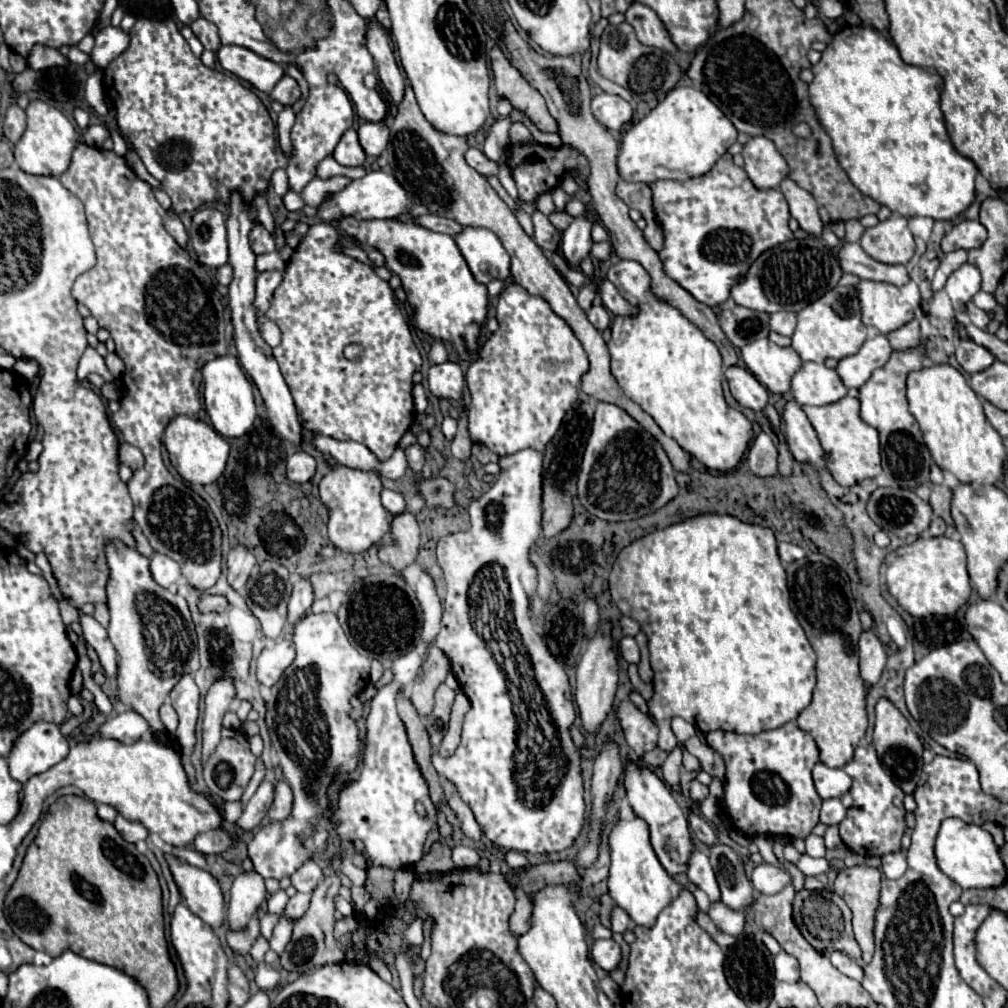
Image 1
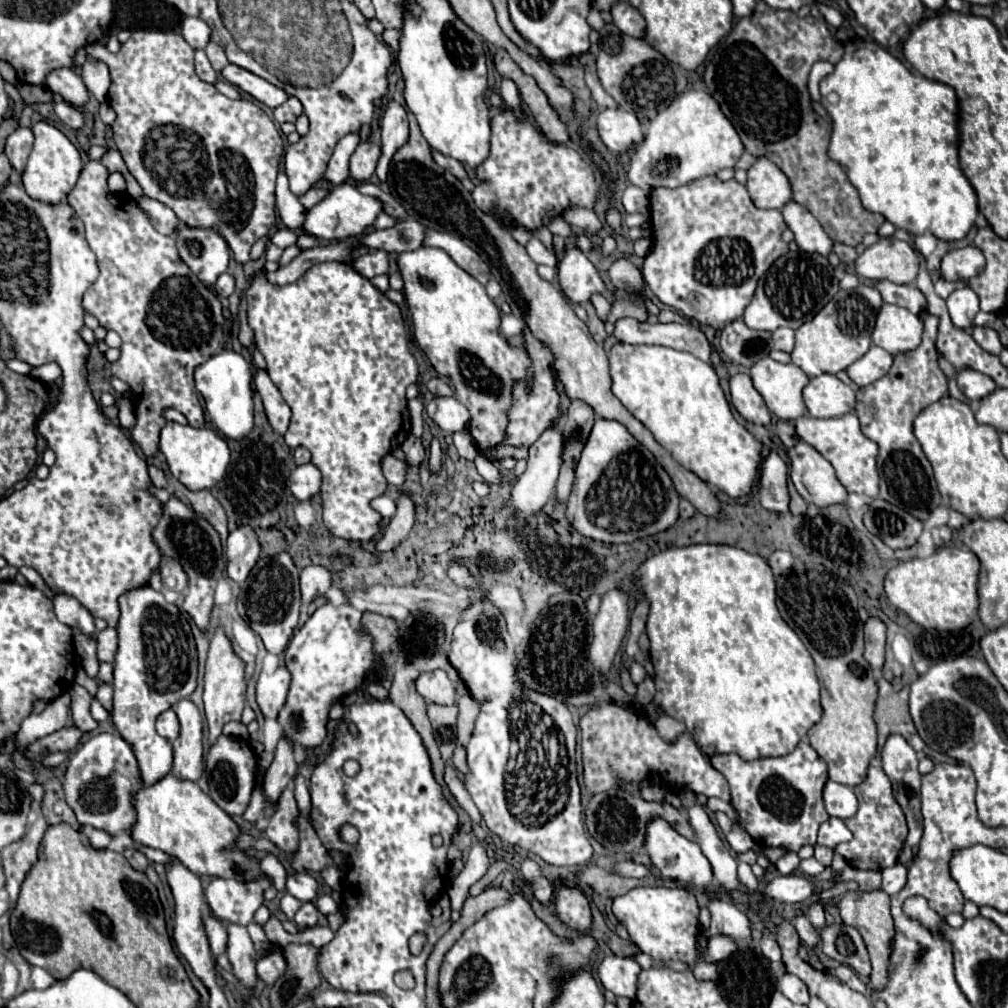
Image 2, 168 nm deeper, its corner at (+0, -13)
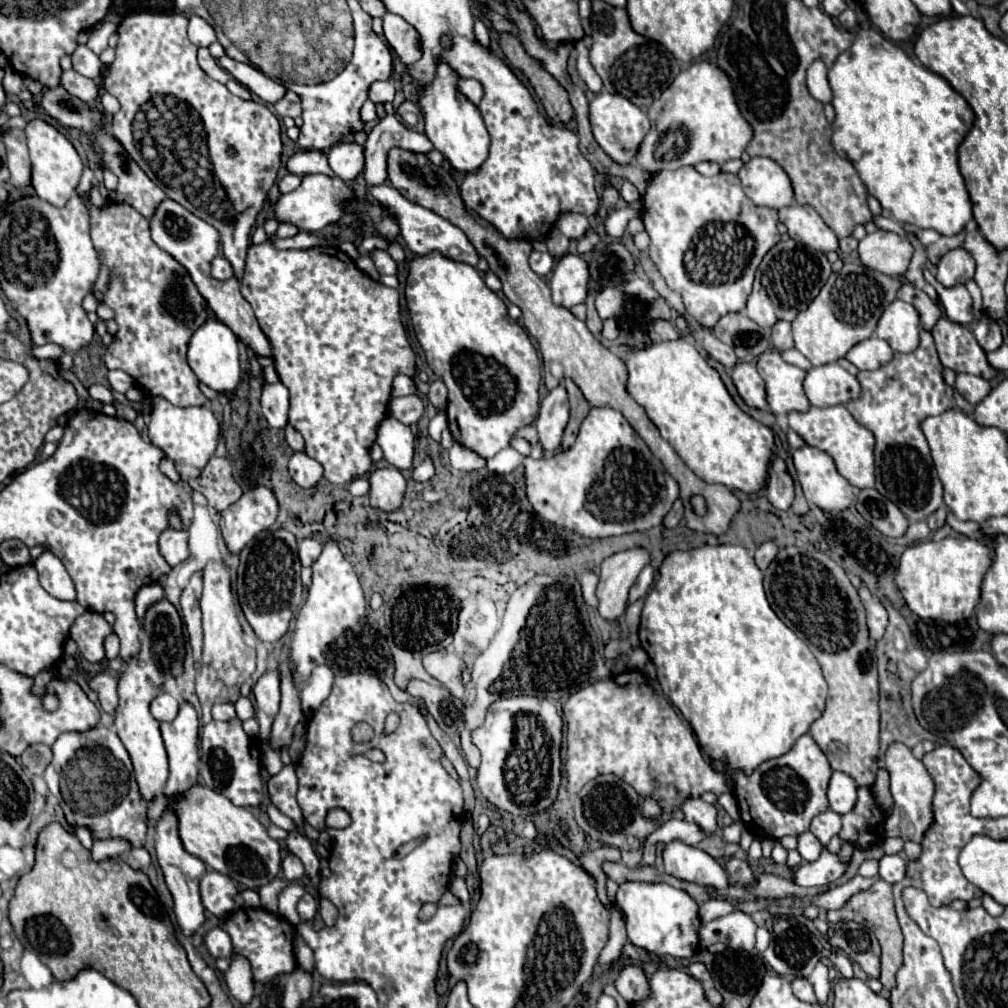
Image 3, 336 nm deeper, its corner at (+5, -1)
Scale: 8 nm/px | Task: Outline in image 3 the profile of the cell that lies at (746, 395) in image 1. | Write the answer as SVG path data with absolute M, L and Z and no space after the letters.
M739 361L733 371L731 371L731 379L737 387L737 393L741 395L741 399L755 409L767 409L767 401L765 401L765 383L761 379L761 375L757 373L755 363L745 363Z

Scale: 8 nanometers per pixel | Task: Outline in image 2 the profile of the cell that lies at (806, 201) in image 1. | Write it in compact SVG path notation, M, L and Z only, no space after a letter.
M790 201L782 209L782 215L784 215L786 225L794 233L794 239L802 251L818 253L824 257L828 257L832 253L832 247L834 247L832 239L824 233L822 225L818 223L818 219L808 209Z

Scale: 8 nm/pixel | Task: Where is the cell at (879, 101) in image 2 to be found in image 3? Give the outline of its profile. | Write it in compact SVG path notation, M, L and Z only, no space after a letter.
M859 29L853 45L837 57L827 77L835 107L833 149L853 163L869 195L901 223L935 229L941 235L959 233L971 219L971 199L957 165L957 147L973 127L969 103L949 81L923 65L915 65L903 49L889 43L875 29Z

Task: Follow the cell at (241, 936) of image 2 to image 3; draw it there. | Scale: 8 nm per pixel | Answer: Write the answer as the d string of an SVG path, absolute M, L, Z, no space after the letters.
M239 953L231 955L231 965L225 971L225 983L229 987L229 993L241 1003L241 1007L247 1007L253 999L253 973L251 965L245 957Z

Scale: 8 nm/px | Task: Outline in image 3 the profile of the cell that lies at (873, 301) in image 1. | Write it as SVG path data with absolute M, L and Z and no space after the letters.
M897 299L885 307L875 335L885 339L893 351L911 353L919 345L919 313L913 305Z

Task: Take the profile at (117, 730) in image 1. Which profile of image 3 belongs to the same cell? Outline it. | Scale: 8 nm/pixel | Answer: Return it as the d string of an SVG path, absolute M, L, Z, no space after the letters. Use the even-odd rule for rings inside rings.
M93 727L85 733L63 733L51 749L53 761L45 769L45 781L61 803L67 823L73 827L87 825L93 839L121 837L127 839L131 847L143 847L147 833L145 801L139 793L129 753L117 733L107 727ZM85 749L89 749L91 755L85 755ZM105 751L107 755L101 755ZM69 763L71 769L67 769Z

